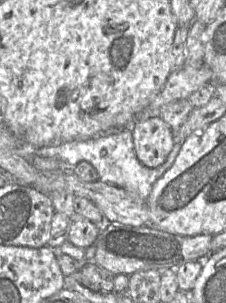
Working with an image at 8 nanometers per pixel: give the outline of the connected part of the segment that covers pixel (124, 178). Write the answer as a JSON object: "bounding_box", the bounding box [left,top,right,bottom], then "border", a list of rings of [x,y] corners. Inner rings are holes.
{"bounding_box":[33,128,182,201],"border":[[[132,128],[116,129],[88,140],[73,140],[57,146],[41,147],[33,153],[41,157],[60,160],[68,167],[75,167],[80,161],[87,161],[97,170],[99,180],[121,187],[146,201],[153,184],[174,163],[182,144],[181,142],[175,142],[165,162],[156,168],[148,168],[138,160],[134,150]]]}

